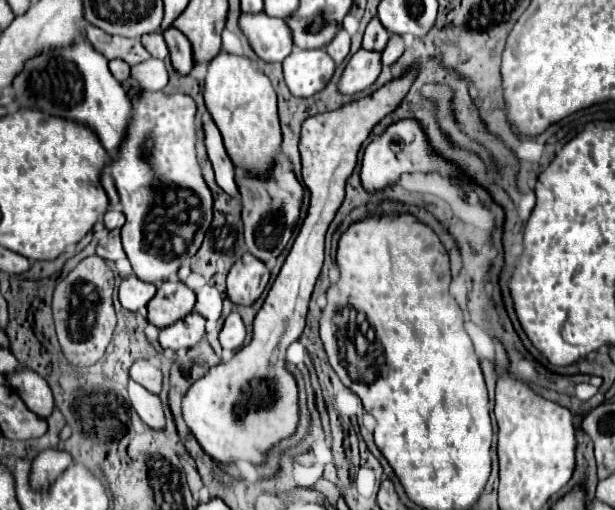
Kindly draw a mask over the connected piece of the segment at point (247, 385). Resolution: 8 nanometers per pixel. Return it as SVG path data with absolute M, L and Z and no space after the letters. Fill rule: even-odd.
M414 63L402 77L388 81L368 97L350 101L340 109L308 117L302 125L300 157L302 181L310 191L308 215L298 237L268 291L268 297L254 319L252 341L242 347L228 363L212 367L206 377L198 379L182 399L184 421L202 445L202 449L218 463L236 459L252 465L264 465L266 453L276 443L294 435L300 421L298 387L294 375L286 367L286 349L294 343L306 323L308 301L324 261L324 235L344 201L344 183L356 167L356 157L372 127L390 115L406 97L418 77Z

